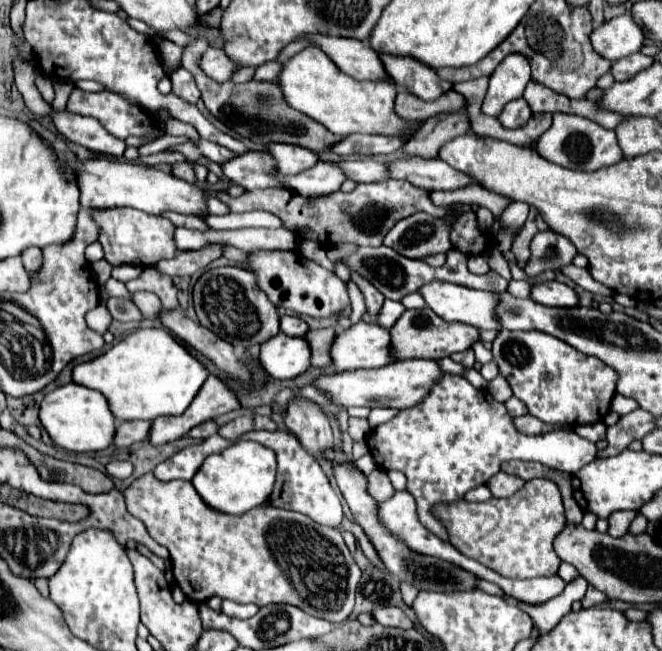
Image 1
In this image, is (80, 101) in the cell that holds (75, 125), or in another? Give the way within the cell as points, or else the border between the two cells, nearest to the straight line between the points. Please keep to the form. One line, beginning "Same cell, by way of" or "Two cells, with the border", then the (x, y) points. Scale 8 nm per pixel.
Two cells, with the border (66, 109), (69, 113), (97, 118), (110, 134), (113, 134), (116, 138), (125, 139)

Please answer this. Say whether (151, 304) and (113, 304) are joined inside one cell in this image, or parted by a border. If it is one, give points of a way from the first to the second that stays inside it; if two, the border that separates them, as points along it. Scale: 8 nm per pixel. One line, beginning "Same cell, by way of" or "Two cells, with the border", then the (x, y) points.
Two cells, with the border (130, 298), (131, 301), (134, 302), (134, 304), (136, 304), (136, 306), (138, 306), (138, 308), (142, 311), (142, 314), (145, 316), (146, 322)

